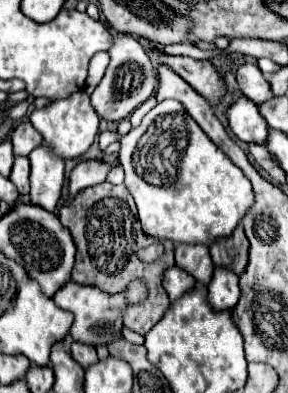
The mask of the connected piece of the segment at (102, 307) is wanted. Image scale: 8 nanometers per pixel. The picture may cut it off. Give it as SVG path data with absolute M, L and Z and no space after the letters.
M135 279L129 283L127 291L123 293L117 293L117 295L109 295L109 293L103 293L101 289L97 287L87 287L87 285L79 285L79 283L73 283L69 281L65 287L61 287L61 291L53 297L53 301L57 303L57 307L61 309L67 309L75 315L75 321L71 325L71 337L79 343L85 343L85 345L109 345L117 339L121 339L121 331L123 331L123 311L129 307L129 305L137 305L137 303L143 303L149 295L149 289L145 285L143 279Z

